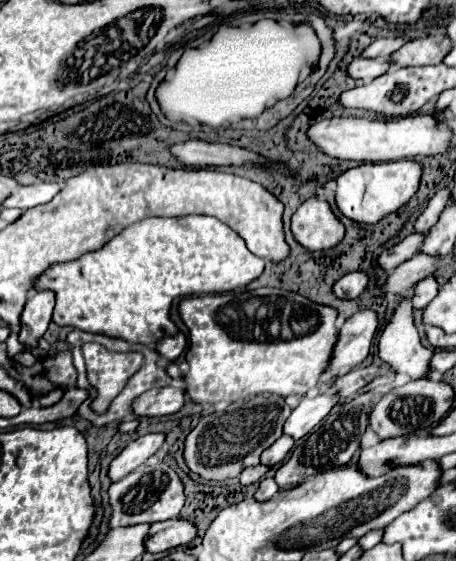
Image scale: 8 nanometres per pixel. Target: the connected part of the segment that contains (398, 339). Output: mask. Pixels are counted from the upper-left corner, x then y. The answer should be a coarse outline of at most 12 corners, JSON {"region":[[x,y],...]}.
{"region":[[411,296],[381,332],[379,358],[427,378],[433,350],[419,342]]}

